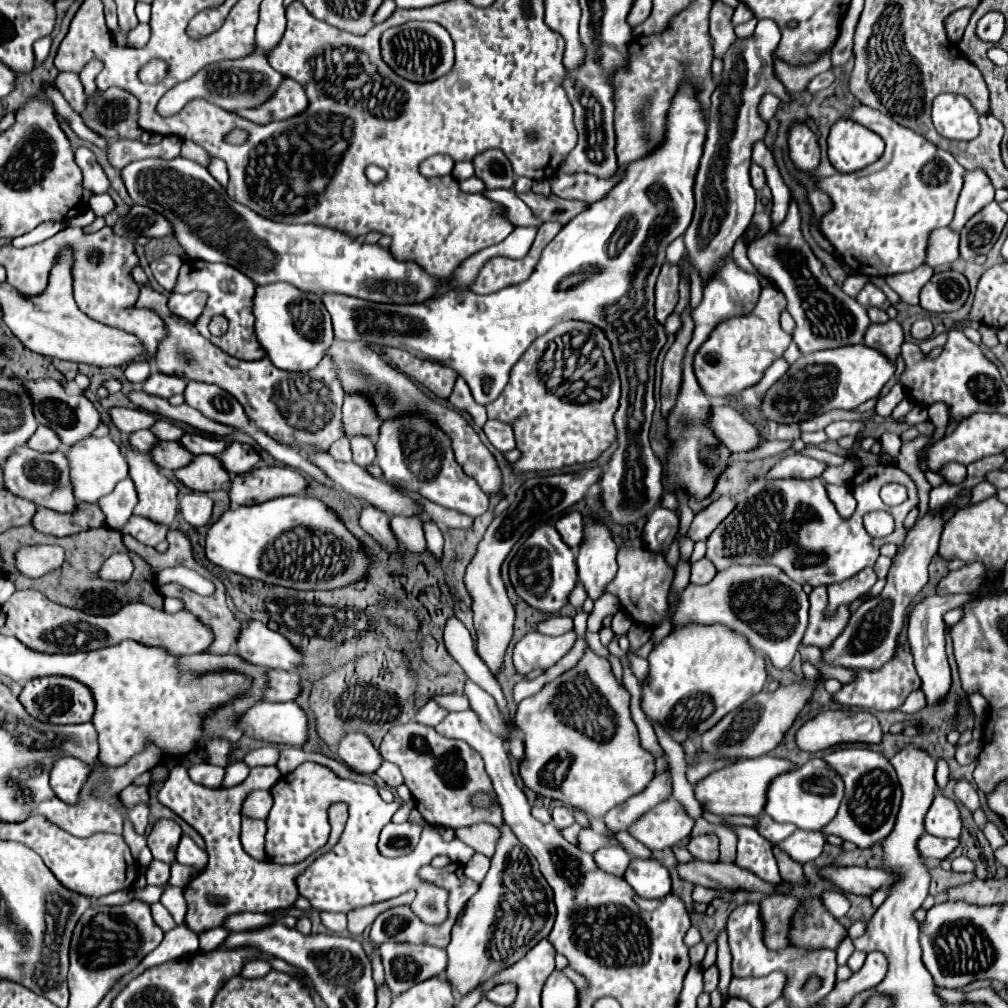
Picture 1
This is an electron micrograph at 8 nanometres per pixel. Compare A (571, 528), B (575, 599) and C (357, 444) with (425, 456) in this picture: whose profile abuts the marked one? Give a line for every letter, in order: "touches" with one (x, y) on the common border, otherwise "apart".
A: apart
B: apart
C: touches (375, 451)

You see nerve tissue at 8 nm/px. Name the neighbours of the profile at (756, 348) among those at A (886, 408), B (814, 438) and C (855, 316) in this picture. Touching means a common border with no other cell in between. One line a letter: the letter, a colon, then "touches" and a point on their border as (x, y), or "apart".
A: apart
B: apart
C: touches (783, 293)

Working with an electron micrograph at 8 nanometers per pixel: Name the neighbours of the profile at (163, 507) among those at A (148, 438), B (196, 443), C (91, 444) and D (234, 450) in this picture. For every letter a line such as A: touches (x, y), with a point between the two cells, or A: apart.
A: touches (136, 449)
B: apart
C: touches (126, 462)
D: apart

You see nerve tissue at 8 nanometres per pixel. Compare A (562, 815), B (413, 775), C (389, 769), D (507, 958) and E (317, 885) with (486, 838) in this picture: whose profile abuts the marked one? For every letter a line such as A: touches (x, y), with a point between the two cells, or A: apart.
A: apart
B: touches (476, 822)
C: apart
D: touches (496, 841)
E: touches (466, 844)

